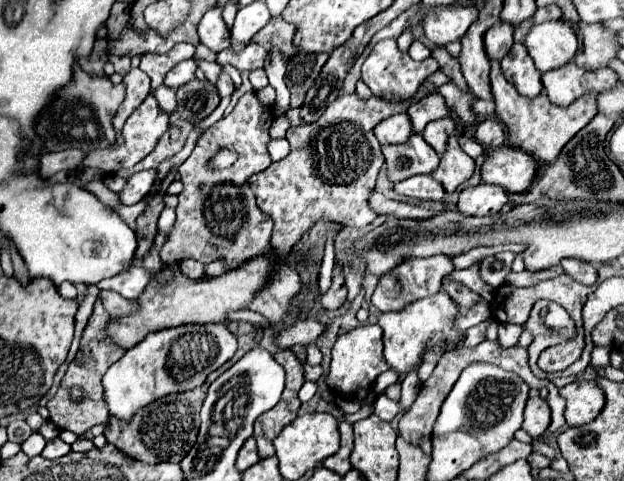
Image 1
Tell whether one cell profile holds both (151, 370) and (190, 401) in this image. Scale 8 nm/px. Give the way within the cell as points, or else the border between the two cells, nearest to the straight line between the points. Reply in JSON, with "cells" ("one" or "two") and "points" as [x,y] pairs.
{"cells":"two","points":[[111,417],[117,418],[117,421],[130,423],[138,410],[149,406],[152,402],[165,398],[170,394],[179,394],[201,388],[205,384]]}

